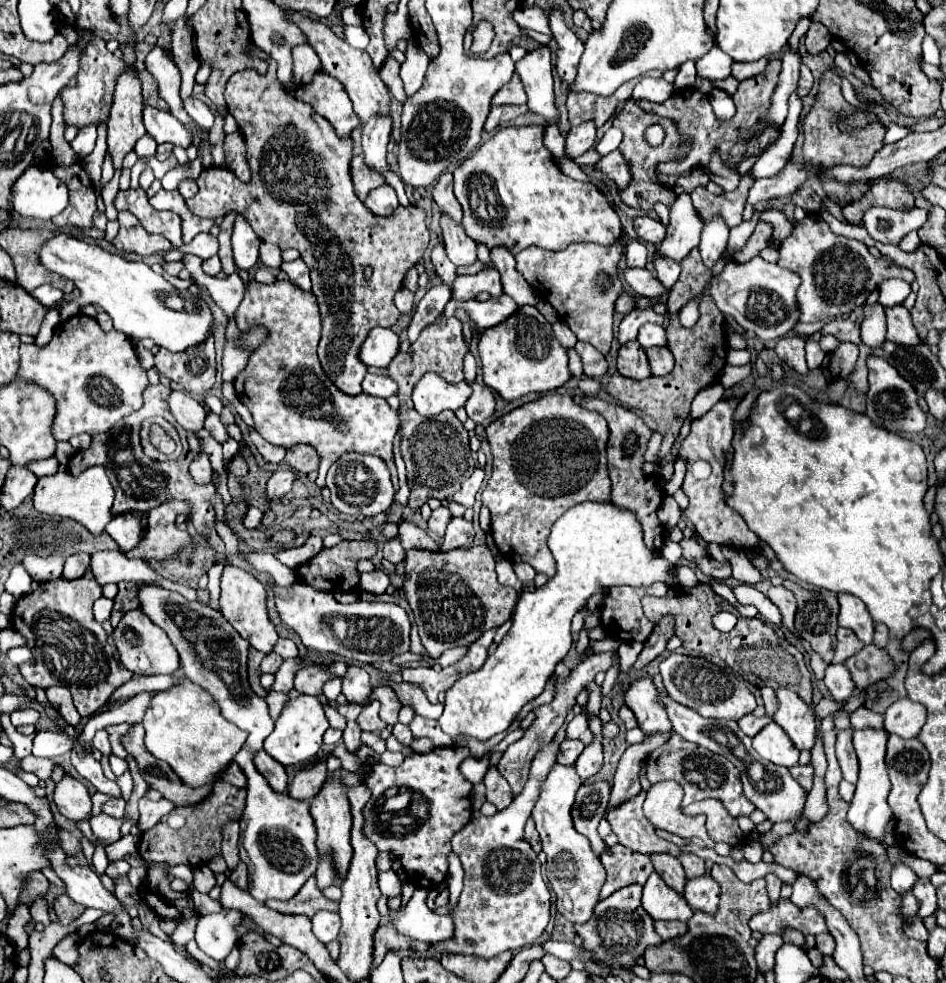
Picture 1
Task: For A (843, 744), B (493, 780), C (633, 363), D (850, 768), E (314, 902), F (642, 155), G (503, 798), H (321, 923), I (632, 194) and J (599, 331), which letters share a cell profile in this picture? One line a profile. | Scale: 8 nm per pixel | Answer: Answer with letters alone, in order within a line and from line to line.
A D
B G
C
E
F I
H
J

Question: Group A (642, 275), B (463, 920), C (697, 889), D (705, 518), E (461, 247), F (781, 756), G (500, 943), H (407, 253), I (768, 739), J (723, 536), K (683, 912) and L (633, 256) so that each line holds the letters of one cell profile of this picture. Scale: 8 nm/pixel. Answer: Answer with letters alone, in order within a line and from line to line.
A
B G
C
D J
E
F I
H
K
L

